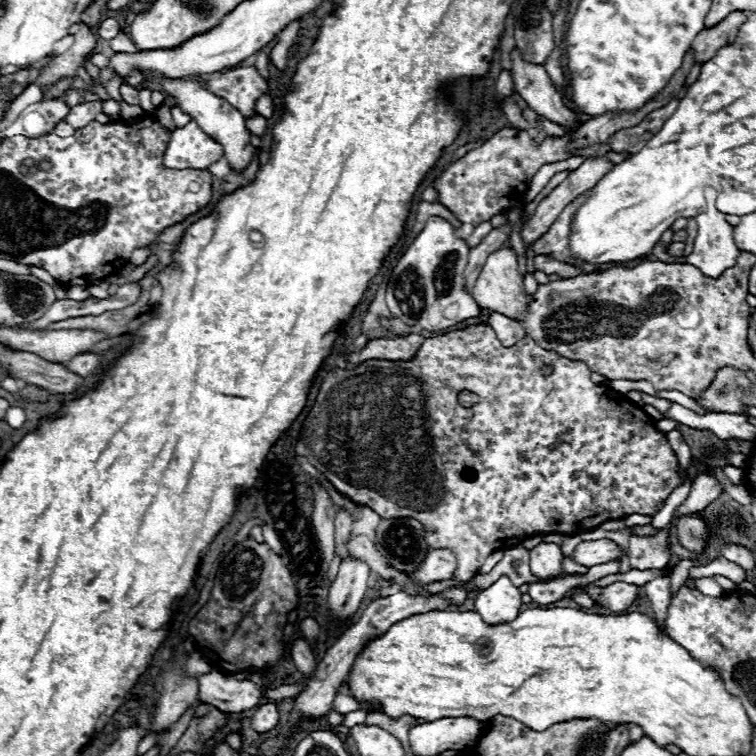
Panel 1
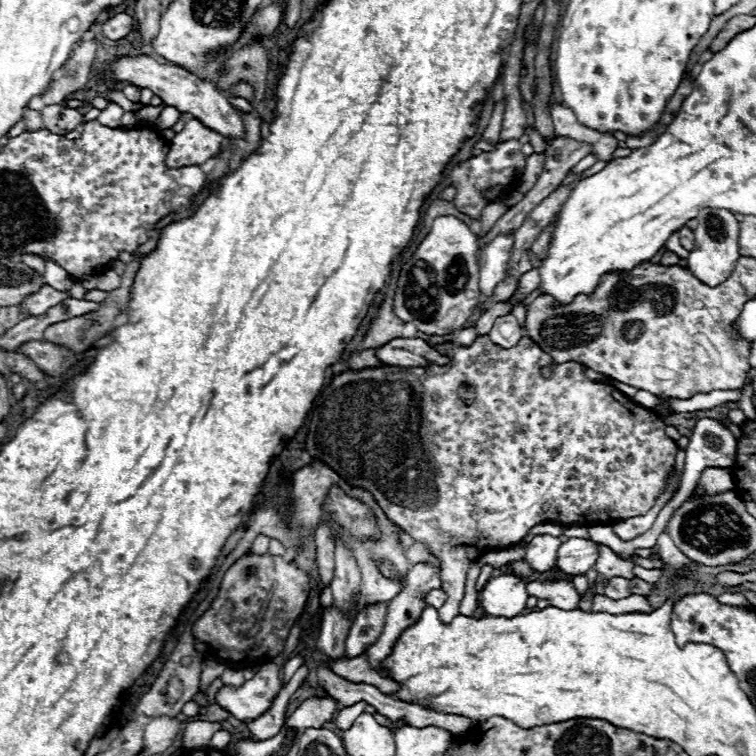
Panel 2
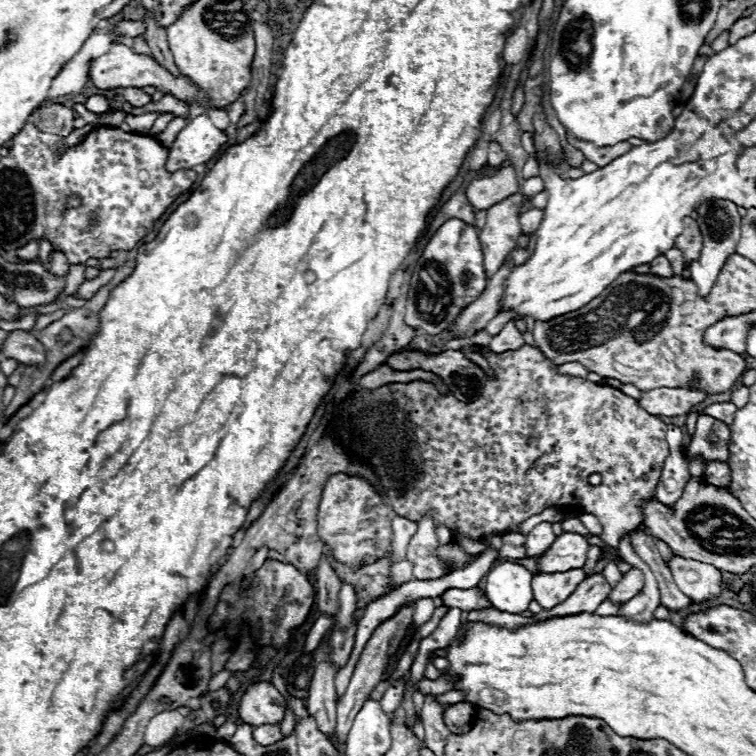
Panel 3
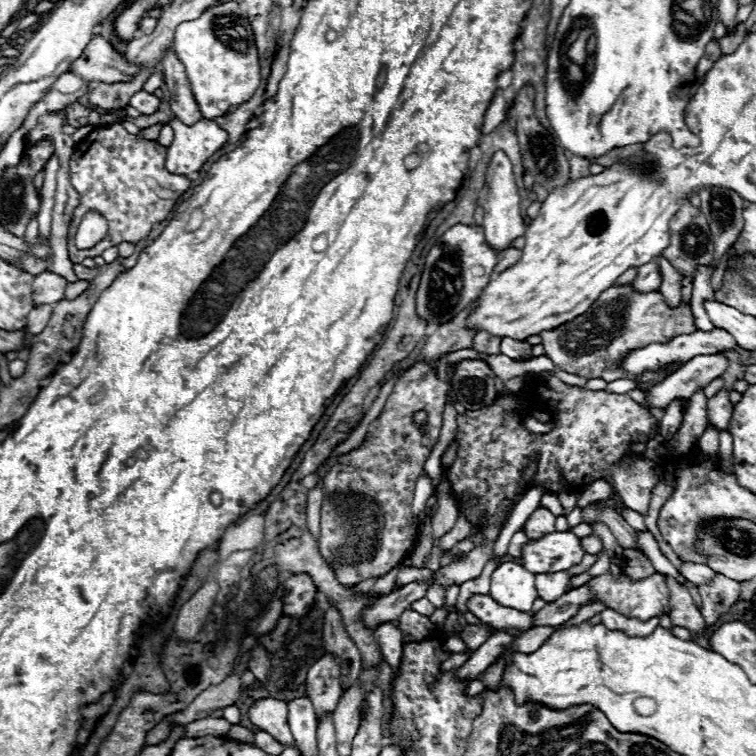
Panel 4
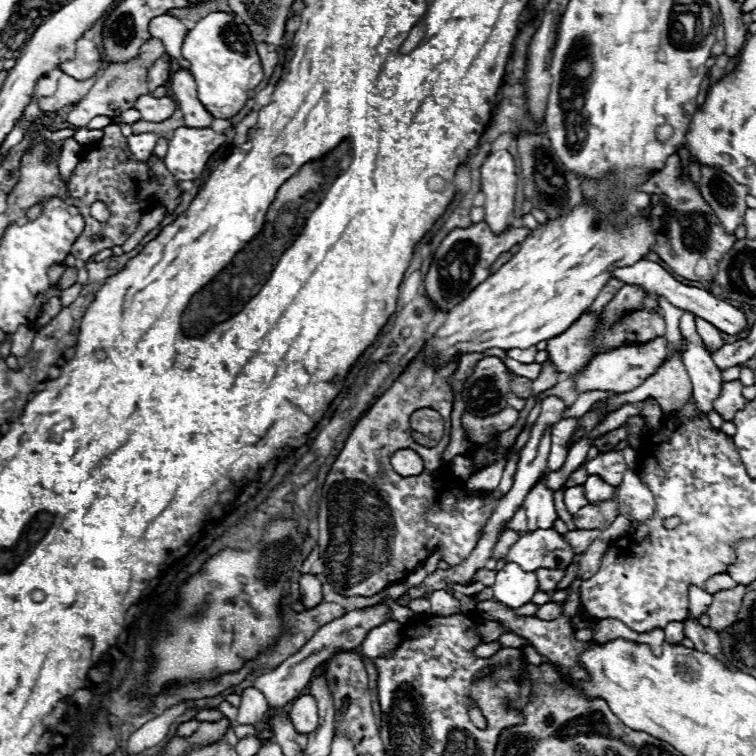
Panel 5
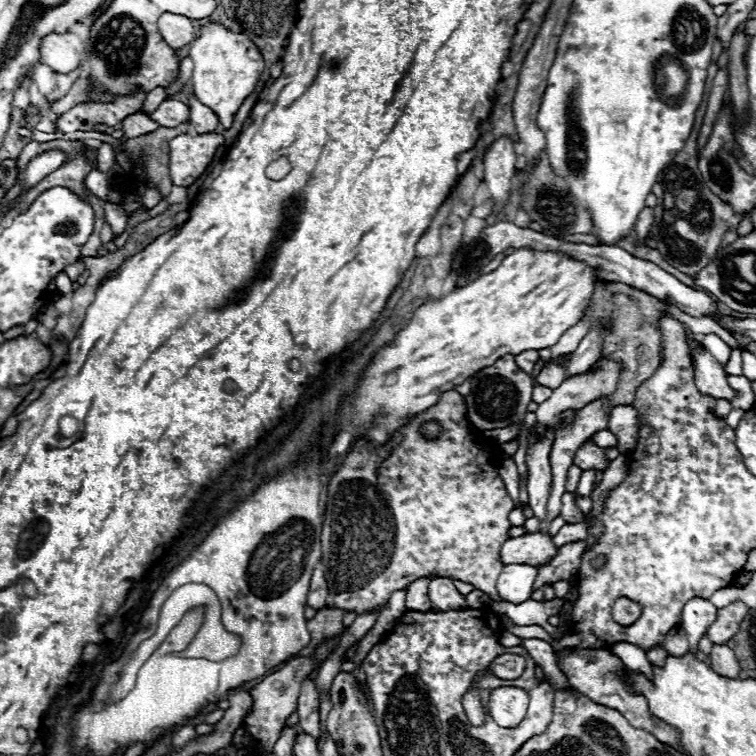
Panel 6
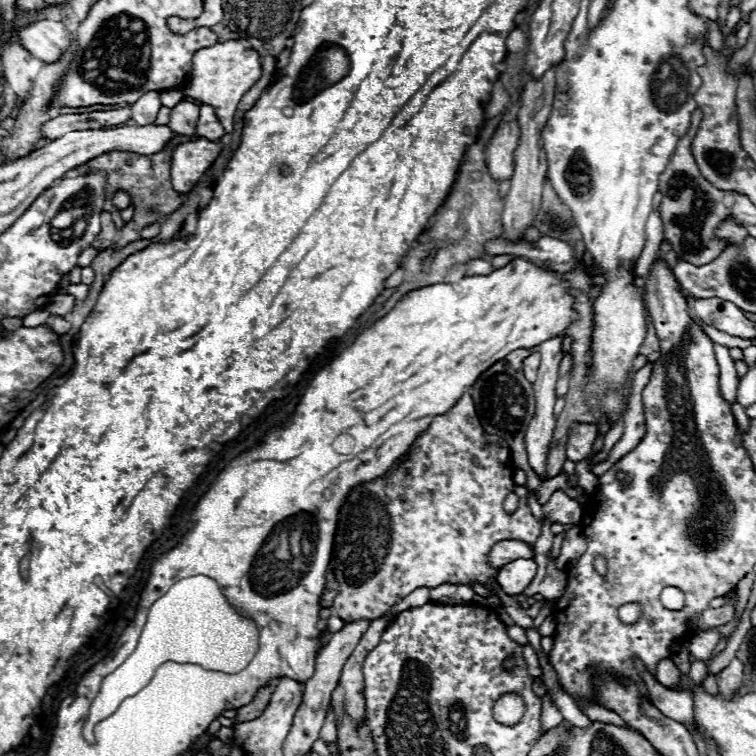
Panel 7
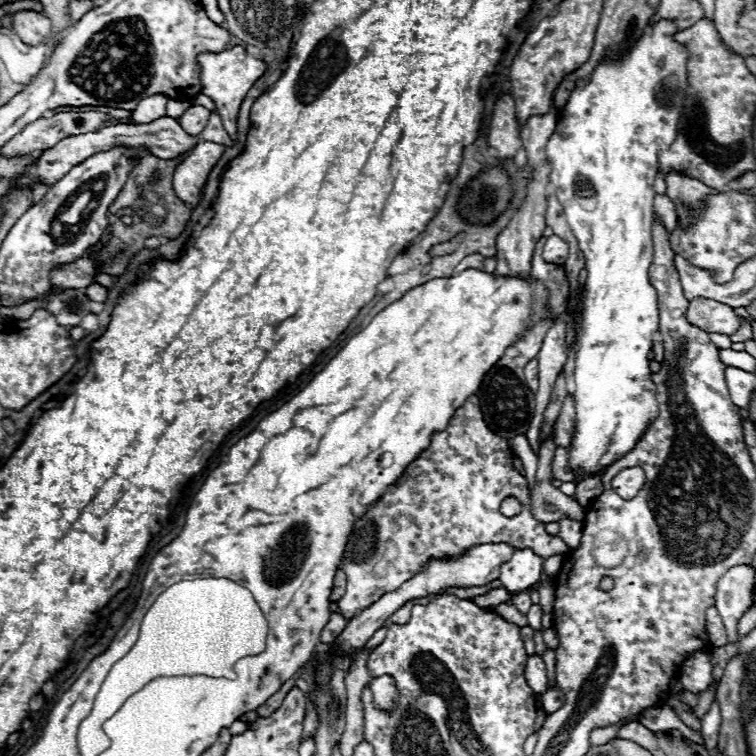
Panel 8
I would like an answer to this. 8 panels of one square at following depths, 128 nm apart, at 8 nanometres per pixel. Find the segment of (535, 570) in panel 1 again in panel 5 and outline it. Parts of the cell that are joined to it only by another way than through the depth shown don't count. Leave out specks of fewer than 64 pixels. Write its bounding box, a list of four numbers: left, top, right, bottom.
[524,474,558,530]

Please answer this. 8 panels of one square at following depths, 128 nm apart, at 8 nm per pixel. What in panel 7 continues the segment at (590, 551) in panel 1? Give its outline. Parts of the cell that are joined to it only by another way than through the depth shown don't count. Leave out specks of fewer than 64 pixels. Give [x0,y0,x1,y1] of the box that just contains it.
[488,540,534,570]

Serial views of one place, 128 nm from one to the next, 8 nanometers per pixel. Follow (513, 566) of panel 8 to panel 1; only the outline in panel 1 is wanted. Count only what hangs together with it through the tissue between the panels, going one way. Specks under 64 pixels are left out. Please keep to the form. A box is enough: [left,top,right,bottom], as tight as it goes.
[474,576,522,624]

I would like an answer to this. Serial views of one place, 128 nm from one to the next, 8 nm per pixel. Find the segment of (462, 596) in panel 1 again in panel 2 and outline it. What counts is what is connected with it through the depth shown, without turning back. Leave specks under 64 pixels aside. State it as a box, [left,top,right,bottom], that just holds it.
[306,336,678,624]

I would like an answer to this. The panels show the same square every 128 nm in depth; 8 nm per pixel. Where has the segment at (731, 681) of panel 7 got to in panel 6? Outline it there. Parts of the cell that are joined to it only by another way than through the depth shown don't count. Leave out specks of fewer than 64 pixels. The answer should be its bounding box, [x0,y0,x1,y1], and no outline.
[710,644,740,678]

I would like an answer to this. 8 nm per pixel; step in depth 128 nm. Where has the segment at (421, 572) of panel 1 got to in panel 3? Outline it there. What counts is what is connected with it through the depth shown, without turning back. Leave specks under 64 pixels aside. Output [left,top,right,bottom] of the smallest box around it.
[336,604,414,744]

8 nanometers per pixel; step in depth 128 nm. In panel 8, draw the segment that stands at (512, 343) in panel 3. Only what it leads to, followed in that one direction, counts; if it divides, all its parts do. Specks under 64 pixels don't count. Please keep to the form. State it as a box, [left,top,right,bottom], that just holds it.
[524,358,538,392]

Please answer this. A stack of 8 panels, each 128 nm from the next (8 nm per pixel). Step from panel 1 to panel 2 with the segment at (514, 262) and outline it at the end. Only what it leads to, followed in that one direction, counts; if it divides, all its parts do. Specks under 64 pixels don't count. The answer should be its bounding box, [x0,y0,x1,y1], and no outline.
[480,232,514,296]

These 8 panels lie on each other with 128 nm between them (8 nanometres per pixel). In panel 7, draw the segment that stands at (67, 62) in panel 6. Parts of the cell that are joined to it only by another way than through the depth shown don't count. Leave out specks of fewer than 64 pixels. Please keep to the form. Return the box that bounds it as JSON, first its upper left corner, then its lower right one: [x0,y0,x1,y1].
[18,20,72,62]

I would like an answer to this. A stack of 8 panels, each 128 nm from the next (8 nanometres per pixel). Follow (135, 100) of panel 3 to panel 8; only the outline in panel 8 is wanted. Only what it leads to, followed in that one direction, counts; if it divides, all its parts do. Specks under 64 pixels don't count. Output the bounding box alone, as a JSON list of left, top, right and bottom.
[178,106,210,136]

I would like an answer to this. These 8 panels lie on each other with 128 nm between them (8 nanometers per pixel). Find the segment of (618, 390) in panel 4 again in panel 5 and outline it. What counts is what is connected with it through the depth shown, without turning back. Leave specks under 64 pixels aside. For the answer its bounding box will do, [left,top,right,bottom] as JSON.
[564,392,616,418]

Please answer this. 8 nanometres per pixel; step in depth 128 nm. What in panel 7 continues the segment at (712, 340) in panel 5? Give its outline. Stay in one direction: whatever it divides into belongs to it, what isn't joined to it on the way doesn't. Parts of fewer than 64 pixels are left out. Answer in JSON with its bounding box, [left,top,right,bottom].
[716,344,740,402]

